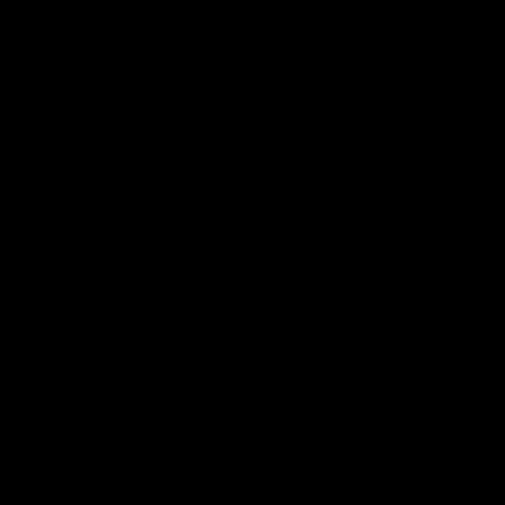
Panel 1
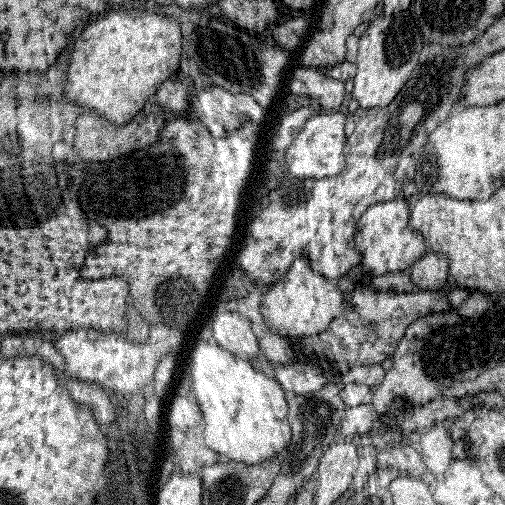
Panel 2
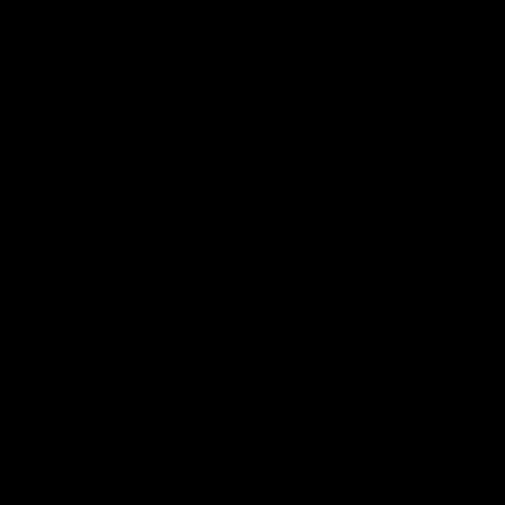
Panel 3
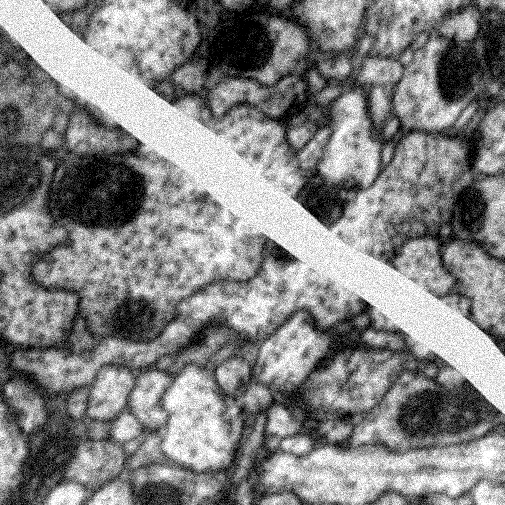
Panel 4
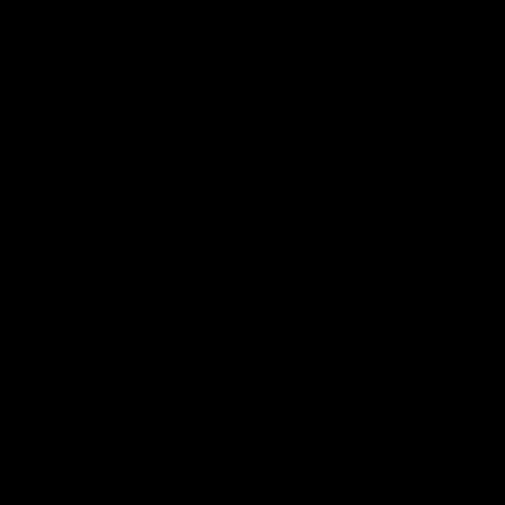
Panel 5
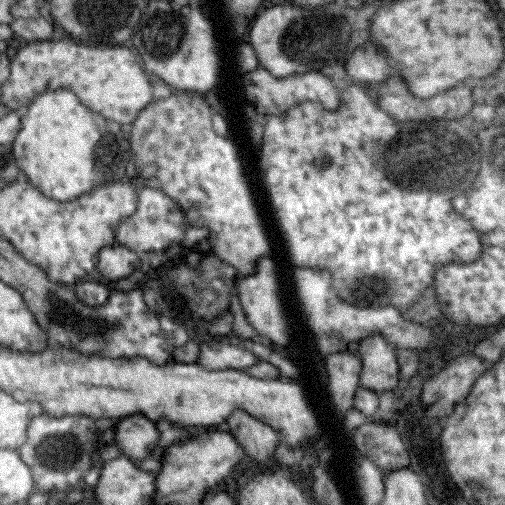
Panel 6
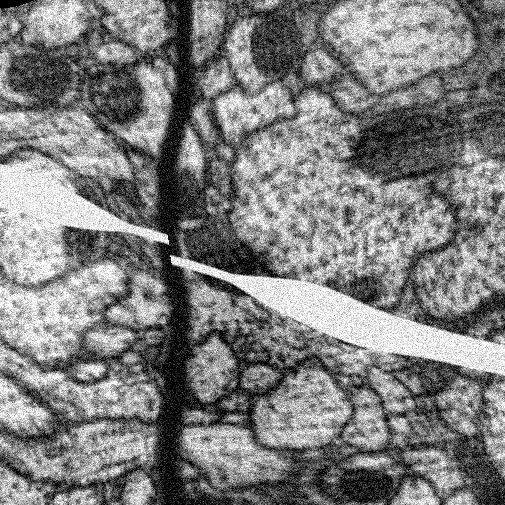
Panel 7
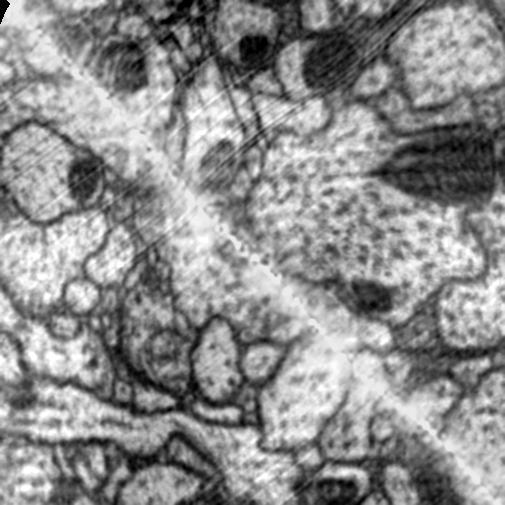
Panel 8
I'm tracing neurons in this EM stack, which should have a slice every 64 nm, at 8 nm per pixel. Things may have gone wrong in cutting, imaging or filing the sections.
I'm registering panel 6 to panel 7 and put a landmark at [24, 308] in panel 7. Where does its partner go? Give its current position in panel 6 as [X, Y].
[48, 221]

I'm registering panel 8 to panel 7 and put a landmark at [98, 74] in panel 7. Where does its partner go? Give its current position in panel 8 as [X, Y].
[112, 44]

